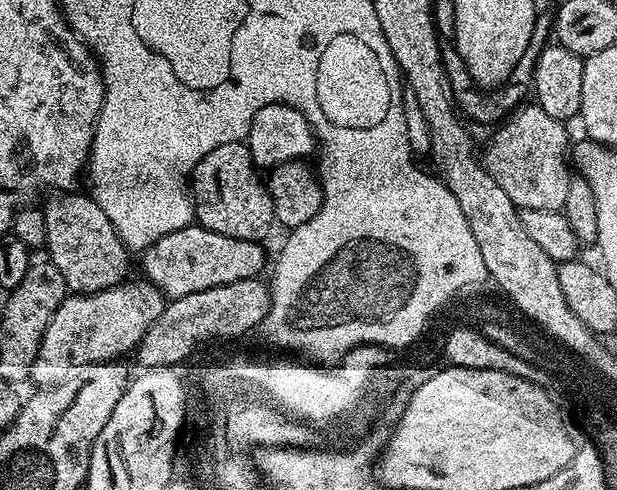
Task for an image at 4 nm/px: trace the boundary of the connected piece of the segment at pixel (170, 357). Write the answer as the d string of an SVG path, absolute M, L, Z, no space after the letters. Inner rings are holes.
M258 277L240 279L220 287L208 287L208 291L196 291L173 298L160 319L148 327L144 339L138 344L136 356L143 370L181 366L181 361L192 356L205 341L218 341L221 337L242 337L253 329L255 332L269 310L270 287Z

